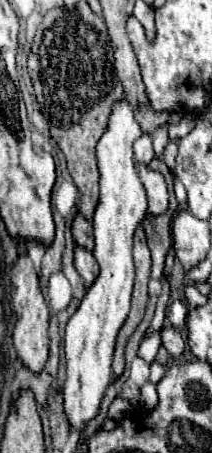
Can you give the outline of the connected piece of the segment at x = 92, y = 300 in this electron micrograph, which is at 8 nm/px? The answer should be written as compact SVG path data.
M117 101L109 119L105 135L97 143L97 163L101 173L101 197L93 215L95 249L93 255L99 263L99 277L87 289L79 309L69 319L65 329L65 361L67 377L63 385L63 407L69 419L69 429L83 433L87 423L99 413L99 405L107 387L113 383L113 351L117 343L117 331L129 315L129 303L133 293L133 233L145 219L147 197L143 183L137 177L133 165L133 143L143 131L133 117L127 101Z

